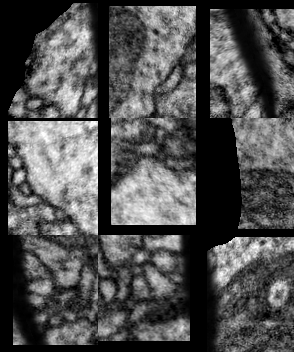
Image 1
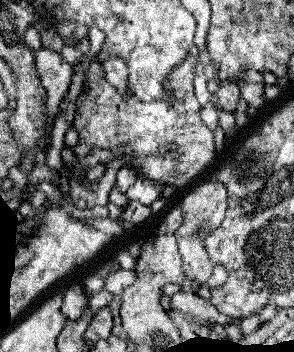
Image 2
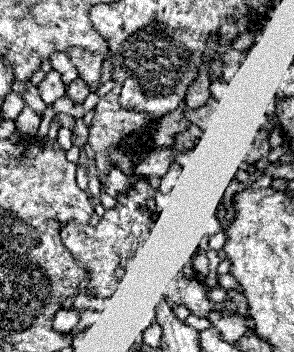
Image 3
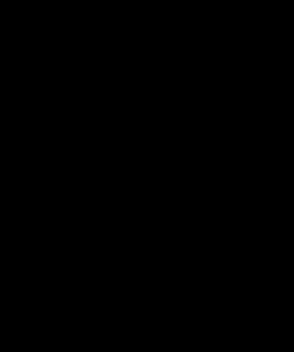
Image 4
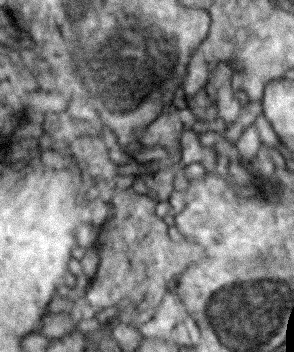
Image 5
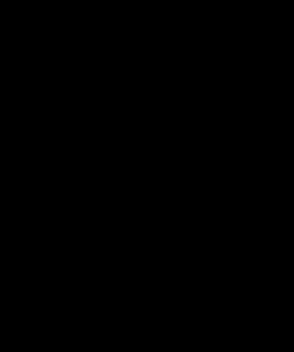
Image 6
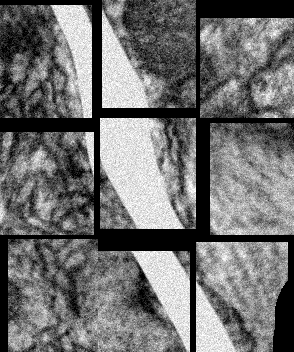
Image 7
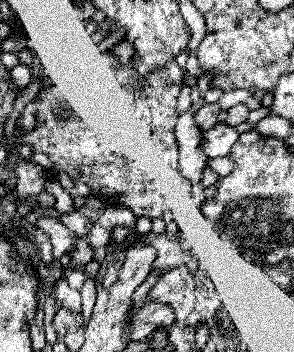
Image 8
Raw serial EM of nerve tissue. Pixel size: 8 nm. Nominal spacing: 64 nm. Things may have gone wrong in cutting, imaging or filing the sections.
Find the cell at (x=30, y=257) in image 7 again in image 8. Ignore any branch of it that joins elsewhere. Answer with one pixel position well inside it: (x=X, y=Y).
(x=270, y=210)

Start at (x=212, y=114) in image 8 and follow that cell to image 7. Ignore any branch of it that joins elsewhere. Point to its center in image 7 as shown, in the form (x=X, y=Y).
(x=58, y=78)

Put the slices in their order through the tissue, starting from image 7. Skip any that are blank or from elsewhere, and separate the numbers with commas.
7, 1, 5, 3, 2, 8

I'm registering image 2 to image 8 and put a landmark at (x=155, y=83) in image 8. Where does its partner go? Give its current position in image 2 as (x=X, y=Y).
(x=166, y=78)

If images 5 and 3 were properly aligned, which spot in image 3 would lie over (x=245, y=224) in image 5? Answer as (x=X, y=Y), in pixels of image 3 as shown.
(x=35, y=192)

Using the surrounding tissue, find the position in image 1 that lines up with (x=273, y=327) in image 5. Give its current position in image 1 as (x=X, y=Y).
(x=260, y=220)

